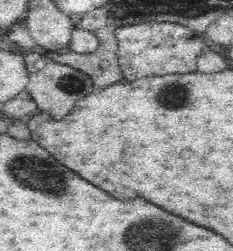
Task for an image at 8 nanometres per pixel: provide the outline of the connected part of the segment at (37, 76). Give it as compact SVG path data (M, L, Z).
M32 48L25 54L25 57L26 67L28 67L28 72L30 73L26 90L36 101L38 111L50 113L56 120L60 120L62 116L68 116L78 99L92 94L98 88L95 86L92 77L72 67L72 65L55 61L50 57L50 51L48 50L38 54Z

